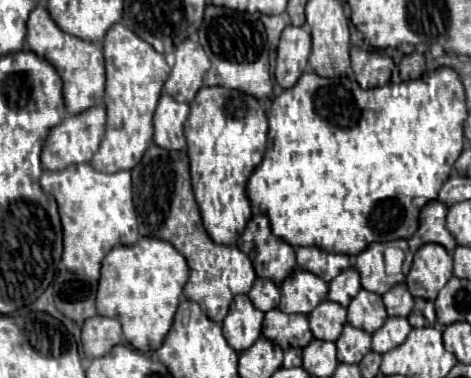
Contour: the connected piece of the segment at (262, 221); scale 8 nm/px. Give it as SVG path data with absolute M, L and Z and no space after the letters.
M255 214L247 222L245 232L237 240L237 248L251 258L259 278L271 278L277 286L281 286L283 278L297 268L295 250L271 234L269 220L263 214Z

